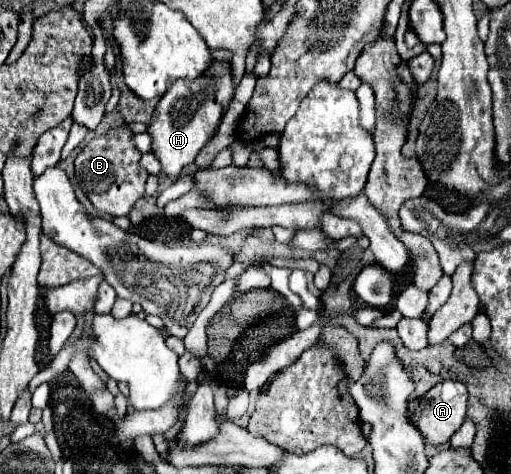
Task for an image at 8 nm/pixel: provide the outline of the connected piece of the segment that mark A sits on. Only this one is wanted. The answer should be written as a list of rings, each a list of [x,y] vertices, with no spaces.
[[[445,380],[441,384],[435,384],[425,396],[409,402],[409,418],[415,424],[415,428],[423,434],[425,444],[445,446],[451,440],[451,436],[459,430],[459,426],[465,422],[465,404],[467,388],[461,382]]]

